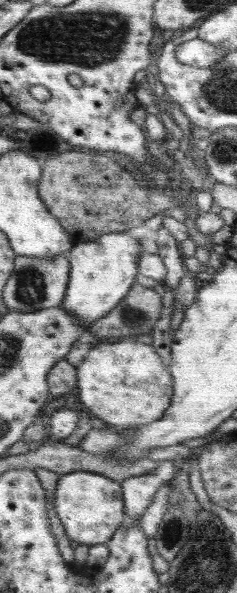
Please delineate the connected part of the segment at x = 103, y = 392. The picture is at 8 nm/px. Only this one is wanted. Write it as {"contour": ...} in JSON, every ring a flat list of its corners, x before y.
{"contour":[[126,338,118,343,110,344,98,344,91,349,86,357,84,357,82,364,77,368,77,385,76,393,80,395,82,405,84,409,92,416,104,420,110,427,122,428,122,427,137,427,138,425,146,425,152,421,158,421,158,418,165,415,165,411,170,407,173,398,173,381,169,370,162,364,162,358,156,353,154,348,150,345,144,345,144,343,138,343,138,341,132,341,130,338]]}

